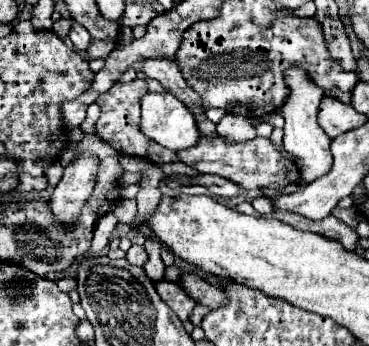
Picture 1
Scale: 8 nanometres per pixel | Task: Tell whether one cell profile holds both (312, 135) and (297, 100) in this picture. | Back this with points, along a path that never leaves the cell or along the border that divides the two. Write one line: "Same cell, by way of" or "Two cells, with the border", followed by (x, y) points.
Same cell, by way of (311, 135)

